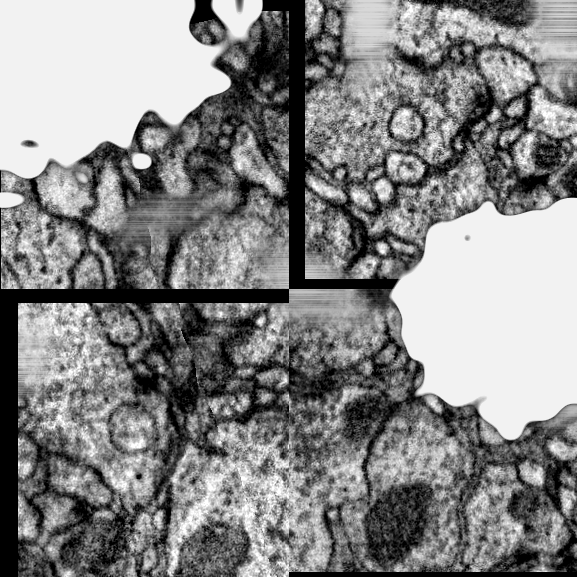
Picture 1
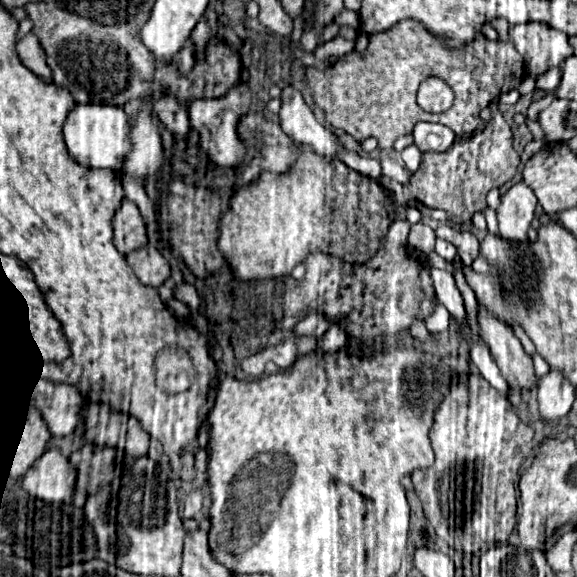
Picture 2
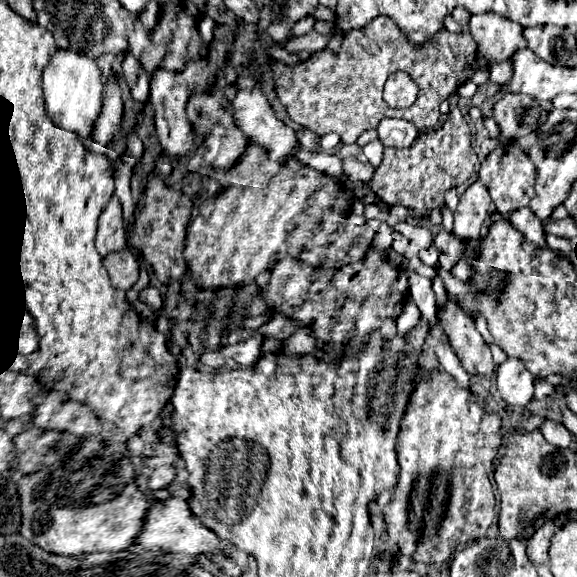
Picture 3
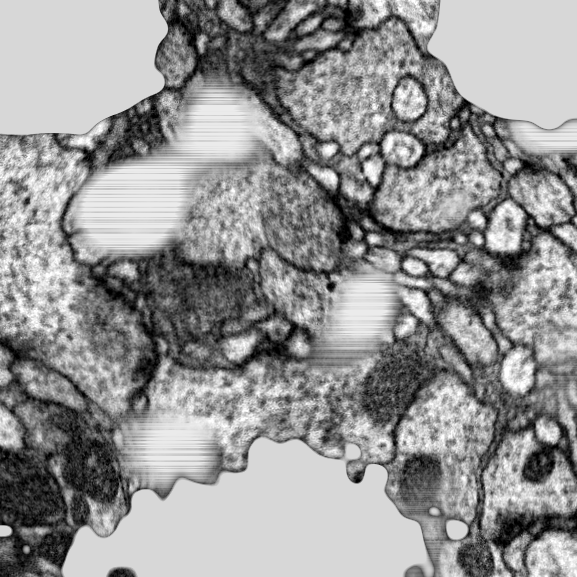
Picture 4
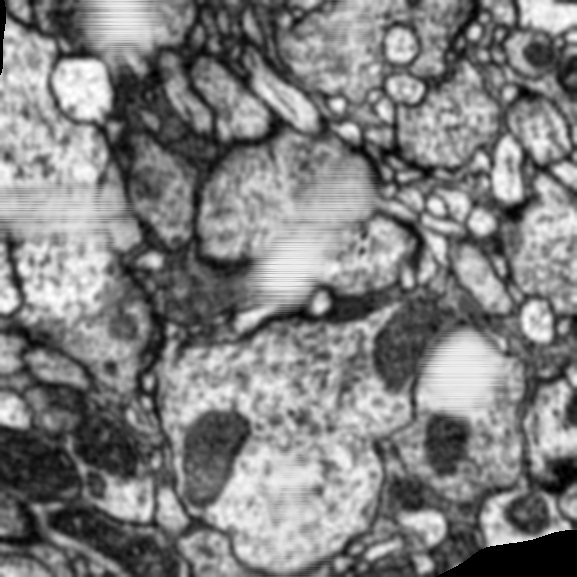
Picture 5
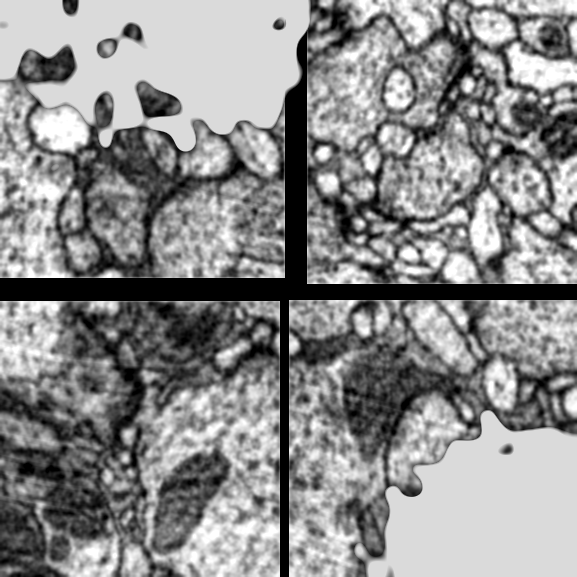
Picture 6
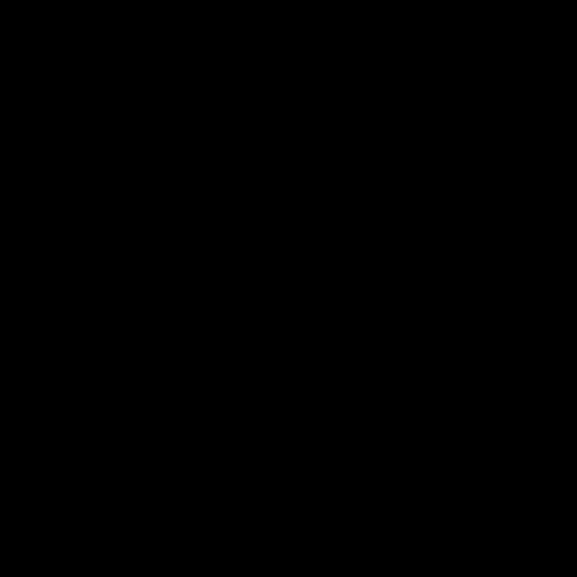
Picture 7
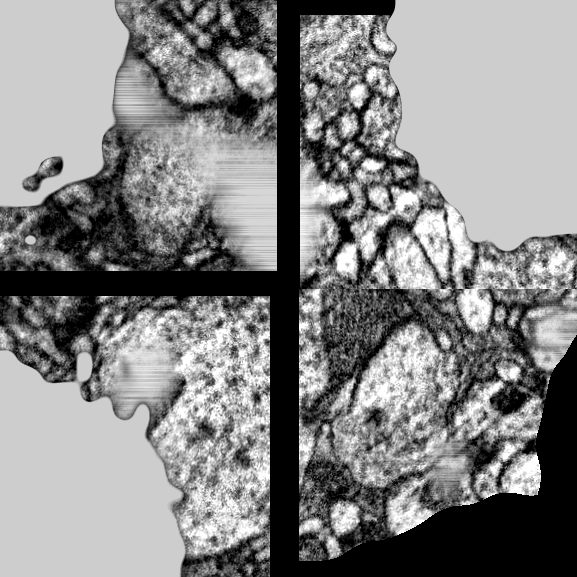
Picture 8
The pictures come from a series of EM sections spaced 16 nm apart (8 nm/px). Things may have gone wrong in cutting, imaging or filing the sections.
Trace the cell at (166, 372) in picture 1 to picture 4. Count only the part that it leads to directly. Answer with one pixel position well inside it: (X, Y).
(125, 269)

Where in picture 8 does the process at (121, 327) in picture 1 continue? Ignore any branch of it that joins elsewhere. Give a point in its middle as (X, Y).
(50, 165)

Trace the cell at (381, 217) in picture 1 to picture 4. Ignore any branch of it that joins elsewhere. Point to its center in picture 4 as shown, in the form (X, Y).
(436, 196)

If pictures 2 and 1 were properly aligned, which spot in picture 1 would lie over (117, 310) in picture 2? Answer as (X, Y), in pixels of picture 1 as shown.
(80, 364)

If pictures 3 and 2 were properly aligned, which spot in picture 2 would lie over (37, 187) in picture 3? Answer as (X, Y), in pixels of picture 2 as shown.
(40, 201)

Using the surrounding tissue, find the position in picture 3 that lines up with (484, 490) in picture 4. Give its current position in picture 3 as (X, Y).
(501, 490)

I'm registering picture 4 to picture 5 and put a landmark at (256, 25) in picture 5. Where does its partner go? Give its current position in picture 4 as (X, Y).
(258, 72)

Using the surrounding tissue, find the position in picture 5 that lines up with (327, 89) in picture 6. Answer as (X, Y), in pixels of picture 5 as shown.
(323, 46)

